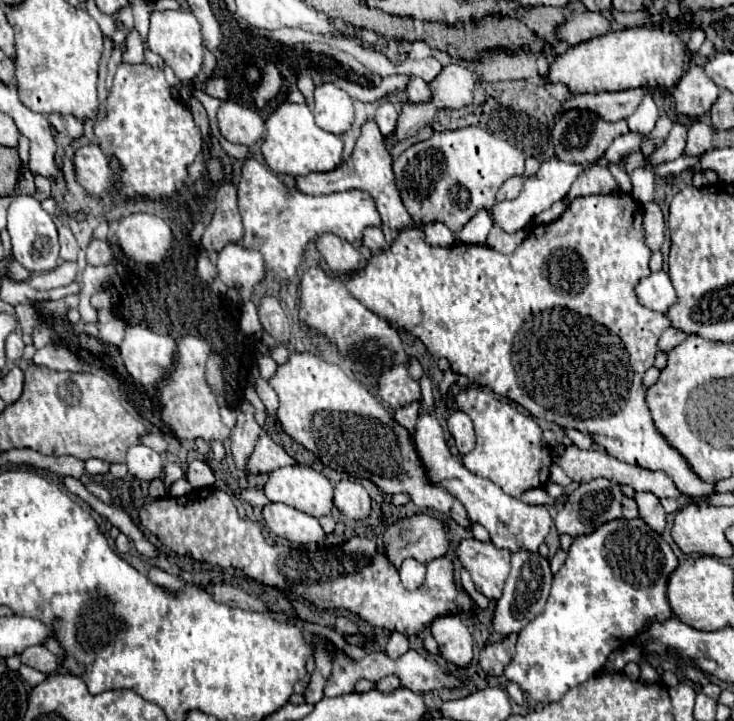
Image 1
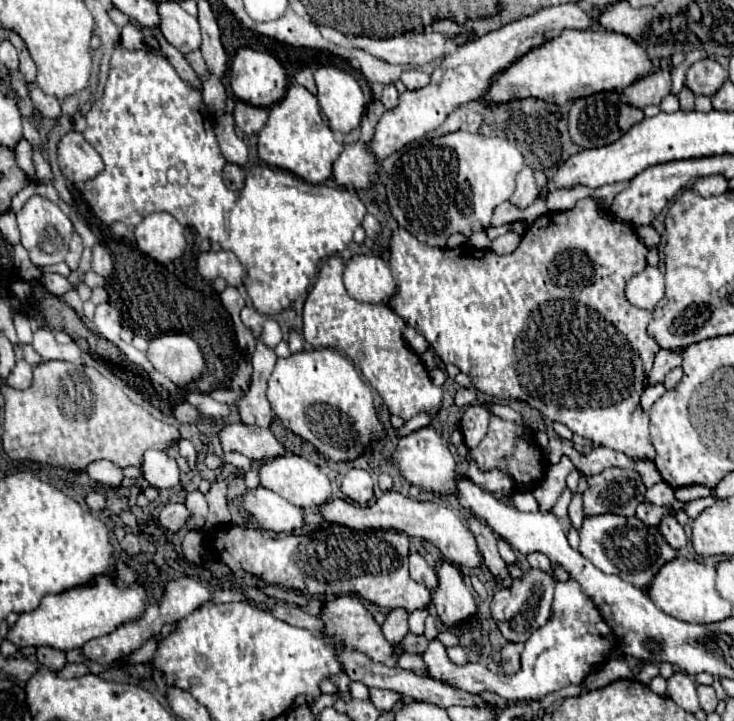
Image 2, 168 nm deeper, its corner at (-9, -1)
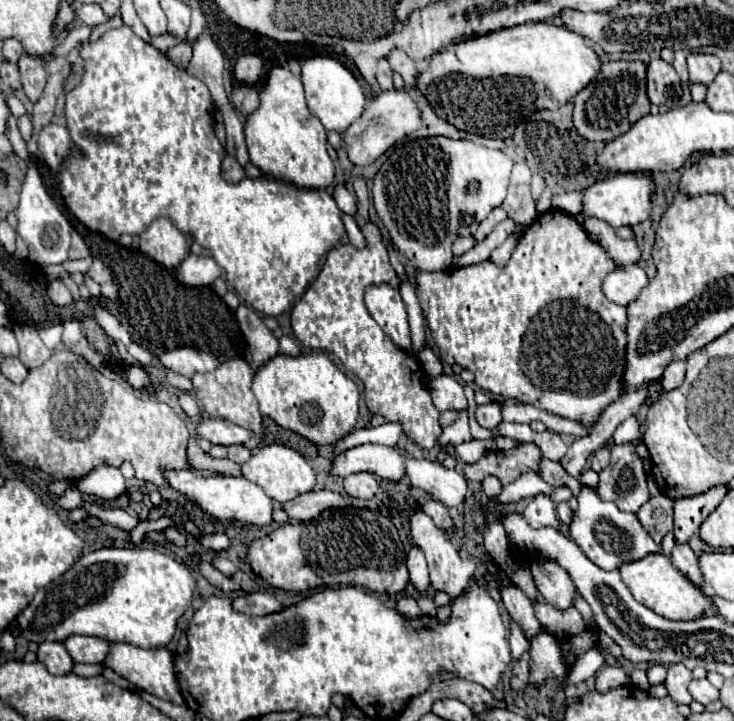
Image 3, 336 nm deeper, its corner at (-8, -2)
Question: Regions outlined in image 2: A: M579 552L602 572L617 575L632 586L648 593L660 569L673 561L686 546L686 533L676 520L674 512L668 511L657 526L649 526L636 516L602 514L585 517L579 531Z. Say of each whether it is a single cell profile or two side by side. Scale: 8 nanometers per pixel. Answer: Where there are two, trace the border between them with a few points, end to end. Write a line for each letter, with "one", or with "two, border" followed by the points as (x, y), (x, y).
A: two, border (657, 526), (663, 538), (679, 552)

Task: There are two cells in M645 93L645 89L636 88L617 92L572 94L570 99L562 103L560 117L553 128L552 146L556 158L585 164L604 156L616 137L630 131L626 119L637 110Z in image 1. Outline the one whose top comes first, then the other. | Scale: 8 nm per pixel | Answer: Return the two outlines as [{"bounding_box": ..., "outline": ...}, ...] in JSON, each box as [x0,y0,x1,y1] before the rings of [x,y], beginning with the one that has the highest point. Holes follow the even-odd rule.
[{"bounding_box":[562,88,645,121],"outline":[[[636,88],[617,92],[572,94],[570,99],[562,103],[562,111],[587,109],[597,113],[605,121],[626,120],[637,110],[645,93],[645,89]]]},{"bounding_box":[552,109,630,164],"outline":[[[568,109],[568,111],[561,111],[556,121],[552,132],[552,146],[556,158],[561,161],[585,164],[595,162],[599,157],[604,156],[616,137],[625,135],[628,131],[630,131],[628,121],[625,119],[609,122],[591,110]]]}]

